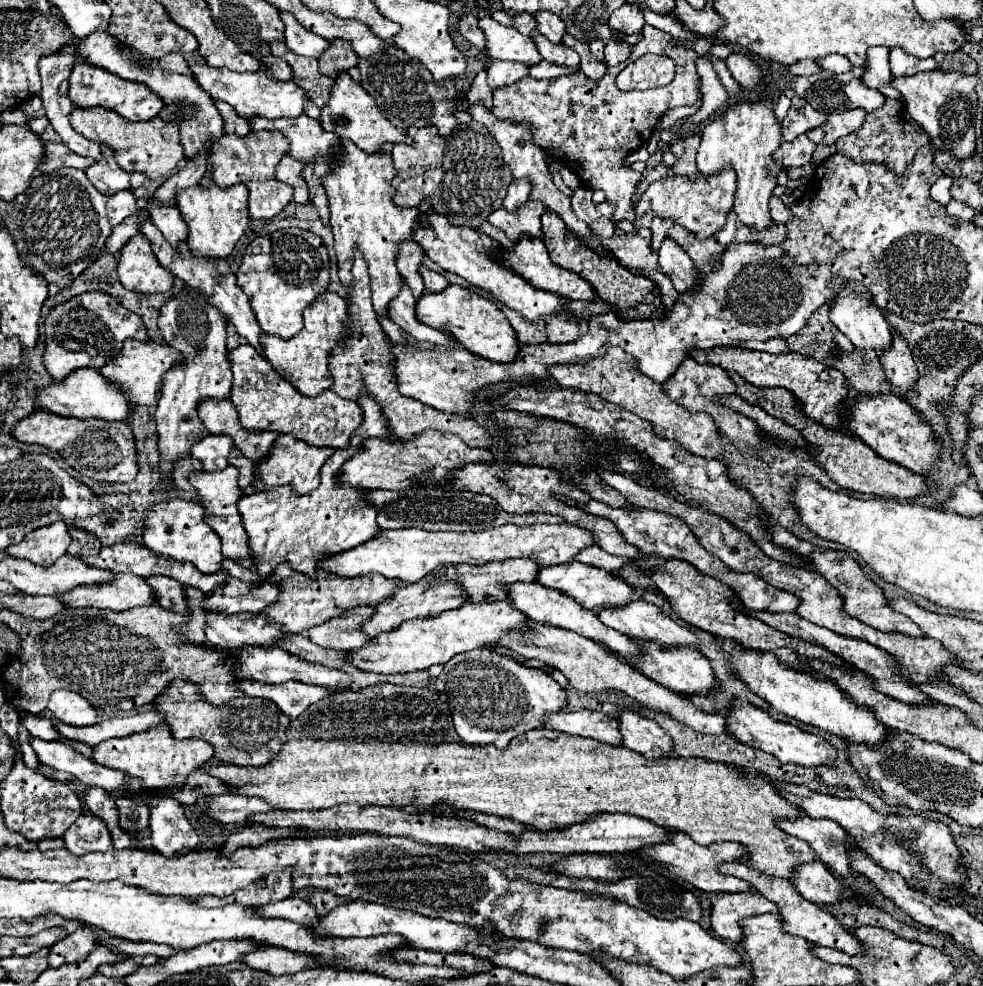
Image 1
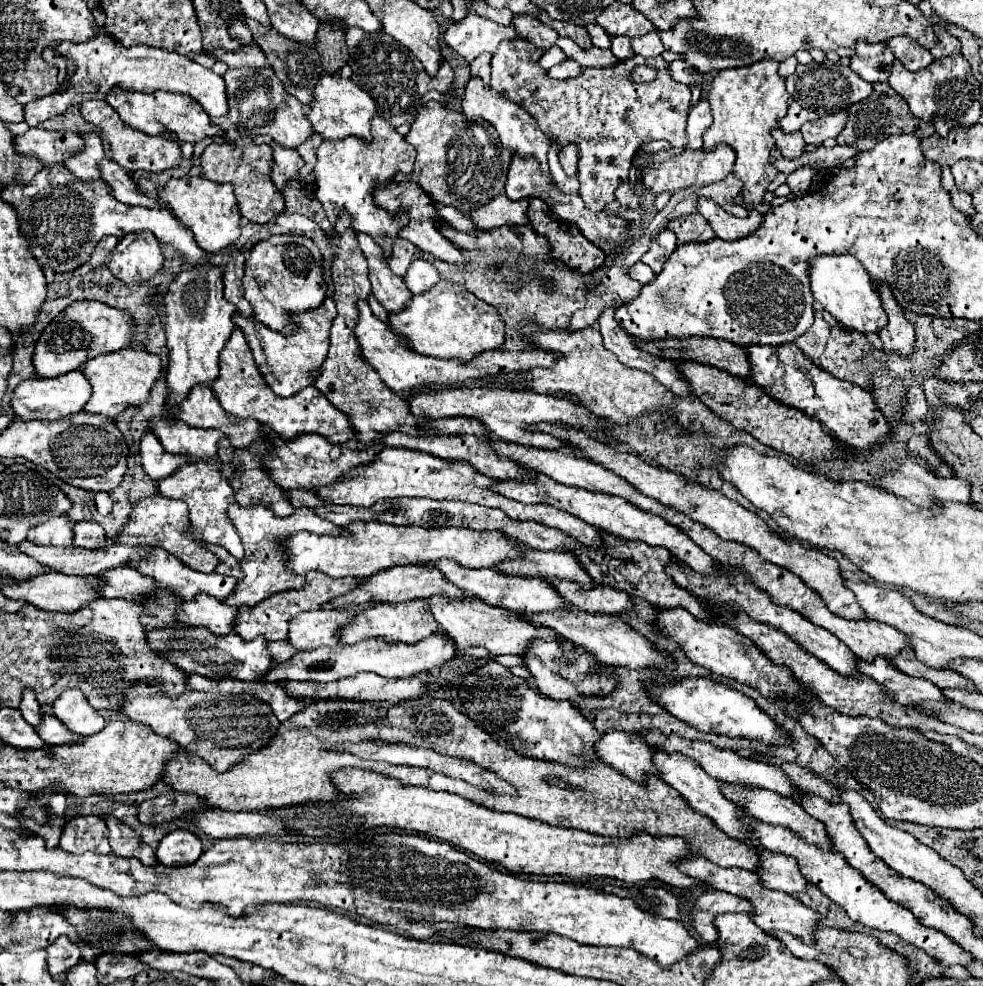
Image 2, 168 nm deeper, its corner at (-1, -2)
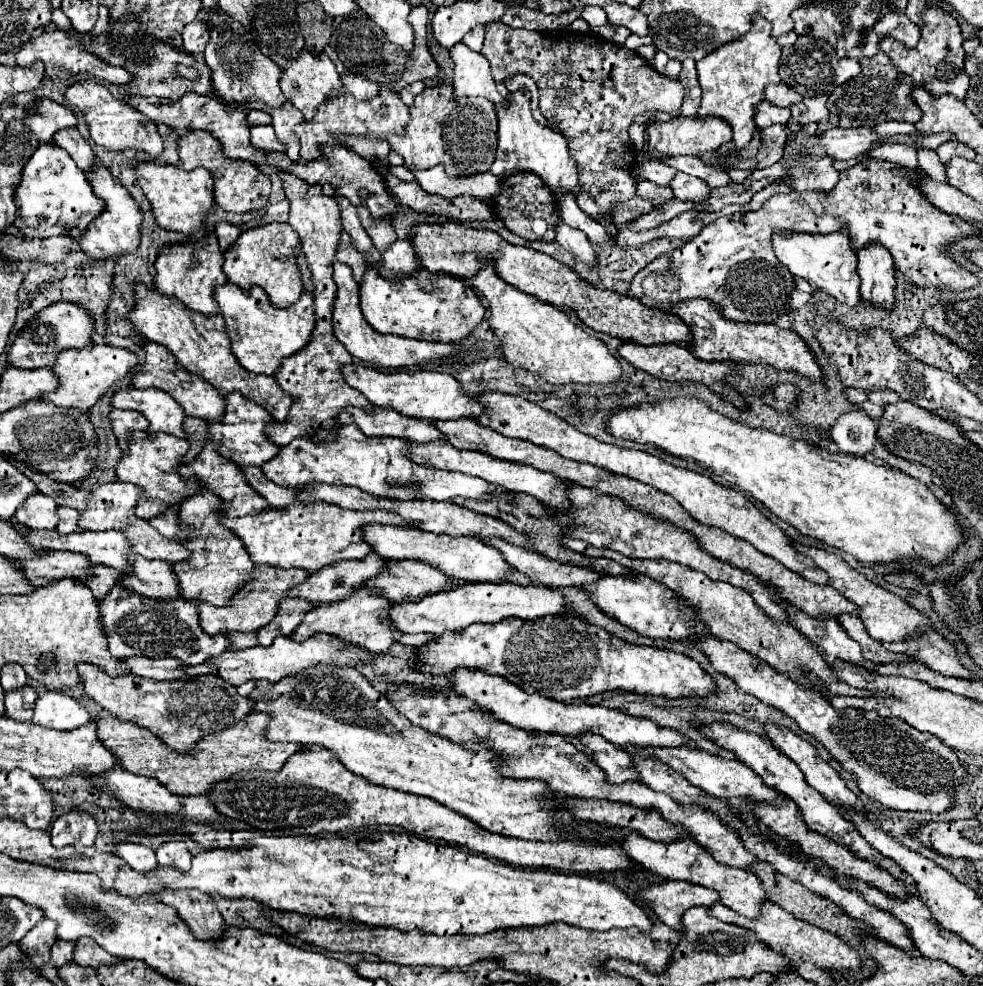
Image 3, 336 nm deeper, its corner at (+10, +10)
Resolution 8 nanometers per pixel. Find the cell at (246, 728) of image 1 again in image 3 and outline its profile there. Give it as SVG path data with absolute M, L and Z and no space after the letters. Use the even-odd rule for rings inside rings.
M78 663L76 669L84 693L90 699L94 699L114 717L148 729L174 751L186 751L196 745L198 737L204 737L206 733L216 733L218 729L234 725L234 721L240 721L242 717L252 713L250 699L242 697L234 685L226 685L226 681L222 681L220 677L202 675L192 679L154 681L136 675L110 677L88 663Z

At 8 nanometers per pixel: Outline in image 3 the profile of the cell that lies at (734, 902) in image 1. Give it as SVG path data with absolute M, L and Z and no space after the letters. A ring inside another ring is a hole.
M666 881L650 889L638 891L638 897L654 911L654 915L668 927L680 931L682 913L694 905L710 907L718 901L718 893L702 885L692 885L686 881Z

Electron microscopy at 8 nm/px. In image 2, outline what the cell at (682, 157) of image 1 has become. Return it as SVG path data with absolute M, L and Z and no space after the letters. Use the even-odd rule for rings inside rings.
M705 97L691 109L687 119L687 145L685 149L701 149L703 147L703 131L711 125L711 109Z

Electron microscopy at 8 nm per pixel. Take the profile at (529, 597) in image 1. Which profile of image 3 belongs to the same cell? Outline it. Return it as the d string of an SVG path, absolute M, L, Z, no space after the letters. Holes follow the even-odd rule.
M364 525L362 527L364 541L372 547L374 553L378 553L382 559L414 559L434 565L436 569L442 569L448 577L464 579L464 581L490 581L500 583L510 573L510 565L506 565L502 553L498 549L484 545L476 537L448 537L448 535L436 535L426 533L414 527L394 527L394 525Z

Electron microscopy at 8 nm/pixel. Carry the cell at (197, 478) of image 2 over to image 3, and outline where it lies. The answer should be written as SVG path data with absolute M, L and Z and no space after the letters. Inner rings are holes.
M140 431L130 433L128 453L124 451L116 463L116 477L118 477L118 481L128 481L142 489L142 497L138 499L136 509L134 509L136 517L152 519L168 507L178 509L178 501L182 501L182 497L196 495L202 491L202 489L194 489L194 485L186 485L186 481L182 481L176 473L176 469L180 465L178 457L182 457L188 449L189 443L186 439L167 433L157 433L156 435L140 433Z

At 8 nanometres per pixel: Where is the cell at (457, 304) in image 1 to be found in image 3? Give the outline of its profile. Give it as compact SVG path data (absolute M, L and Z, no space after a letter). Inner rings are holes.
M368 267L358 283L358 293L366 321L382 335L456 343L468 337L470 331L484 319L484 307L464 279L448 273L430 273L422 267L400 279L384 279L378 275L378 269Z

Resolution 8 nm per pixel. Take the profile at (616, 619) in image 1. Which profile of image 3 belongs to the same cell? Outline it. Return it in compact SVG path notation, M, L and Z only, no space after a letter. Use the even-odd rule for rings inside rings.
M498 537L482 539L486 545L496 547L508 565L512 565L516 571L528 575L532 583L540 585L554 585L554 587L580 587L588 585L590 581L596 581L600 575L592 571L590 567L550 561L548 557L542 557L540 553L534 553L524 547L510 545L508 541L502 541Z

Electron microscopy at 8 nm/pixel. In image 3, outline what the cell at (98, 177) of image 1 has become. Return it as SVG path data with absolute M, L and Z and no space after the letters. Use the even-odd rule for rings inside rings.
M40 99L40 105L36 111L26 113L24 123L32 129L34 135L38 135L38 139L42 143L50 141L50 137L54 135L54 131L62 129L62 127L74 127L76 125L76 115L50 99Z

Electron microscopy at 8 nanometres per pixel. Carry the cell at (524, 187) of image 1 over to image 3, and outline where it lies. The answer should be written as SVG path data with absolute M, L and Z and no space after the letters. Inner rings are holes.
M518 89L510 93L506 101L508 105L496 105L498 149L496 149L496 159L490 167L490 173L494 173L496 177L504 177L506 173L532 171L538 177L542 177L542 181L546 181L546 185L550 185L554 193L558 189L564 189L568 193L580 191L576 161L570 157L566 139L560 133L534 121L532 111L530 111L530 93L526 93L524 89Z

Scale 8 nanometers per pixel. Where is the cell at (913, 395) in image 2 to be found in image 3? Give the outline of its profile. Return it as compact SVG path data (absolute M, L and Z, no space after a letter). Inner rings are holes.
M888 389L868 393L868 403L876 405L876 407L884 407L884 405L888 405L888 403L896 403L898 399L900 399L900 397L898 397L894 391L888 391Z

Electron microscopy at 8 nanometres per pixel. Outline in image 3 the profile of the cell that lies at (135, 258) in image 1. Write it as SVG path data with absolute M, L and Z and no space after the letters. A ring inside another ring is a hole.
M96 157L94 167L86 173L88 183L96 197L100 197L106 207L104 211L86 227L86 229L70 229L66 235L74 237L80 245L80 249L90 257L114 257L120 253L132 253L136 251L140 243L140 223L142 223L142 211L138 203L130 197L130 193L120 185L118 179L112 177L112 173L102 165L102 159Z

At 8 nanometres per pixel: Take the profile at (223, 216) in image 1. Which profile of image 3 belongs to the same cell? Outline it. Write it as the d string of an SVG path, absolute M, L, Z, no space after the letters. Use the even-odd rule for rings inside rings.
M136 161L136 179L142 187L146 199L152 205L152 213L156 223L162 229L180 231L180 233L196 233L202 225L202 219L206 217L208 209L214 205L214 179L212 175L198 167L194 171L184 171L182 167L174 165L162 165L158 161Z

